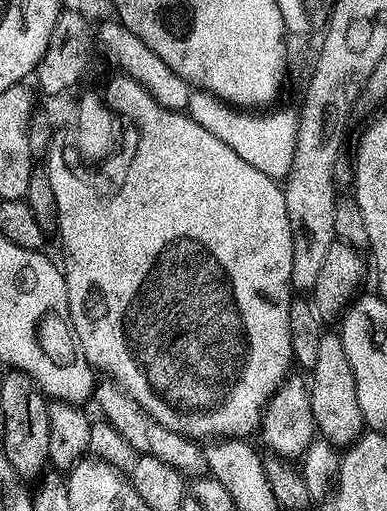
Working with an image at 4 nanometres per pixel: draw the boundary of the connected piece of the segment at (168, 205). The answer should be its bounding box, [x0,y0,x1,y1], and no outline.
[45,75,293,439]

